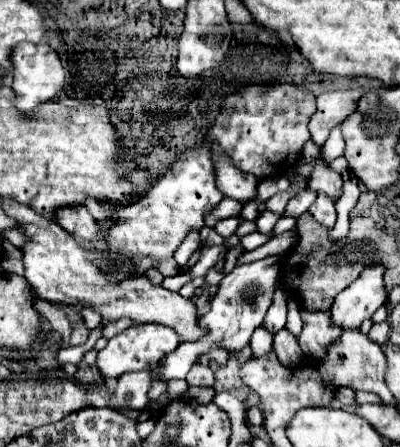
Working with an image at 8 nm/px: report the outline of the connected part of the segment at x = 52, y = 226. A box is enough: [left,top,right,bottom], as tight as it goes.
[20,216,200,340]

